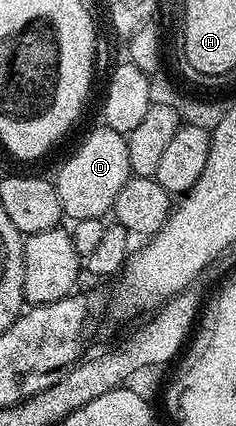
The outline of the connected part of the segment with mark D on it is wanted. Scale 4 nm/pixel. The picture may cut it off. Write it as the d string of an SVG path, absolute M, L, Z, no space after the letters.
M99 125L67 157L66 164L58 171L56 186L63 216L67 220L70 218L70 221L102 219L109 216L116 201L116 193L124 189L131 177L126 136L111 127Z

